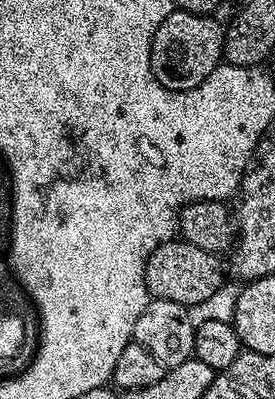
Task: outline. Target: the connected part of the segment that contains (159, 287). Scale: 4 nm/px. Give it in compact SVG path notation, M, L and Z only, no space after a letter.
M174 238L161 244L145 264L145 285L150 297L186 306L206 301L227 280L227 272L225 275L217 260L220 259L214 253L199 250L199 246L188 244L184 238Z

